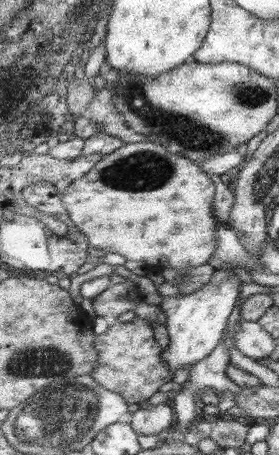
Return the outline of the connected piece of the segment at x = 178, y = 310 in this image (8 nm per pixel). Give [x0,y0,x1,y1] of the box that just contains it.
[161,274,242,372]

